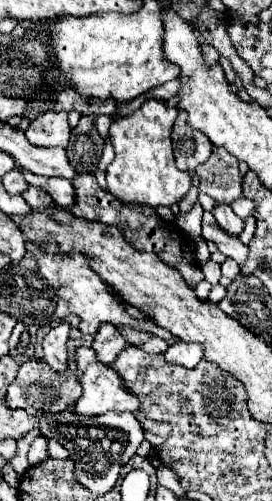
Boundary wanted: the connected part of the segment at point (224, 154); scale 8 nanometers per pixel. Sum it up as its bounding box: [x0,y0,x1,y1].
[196,148,244,204]

